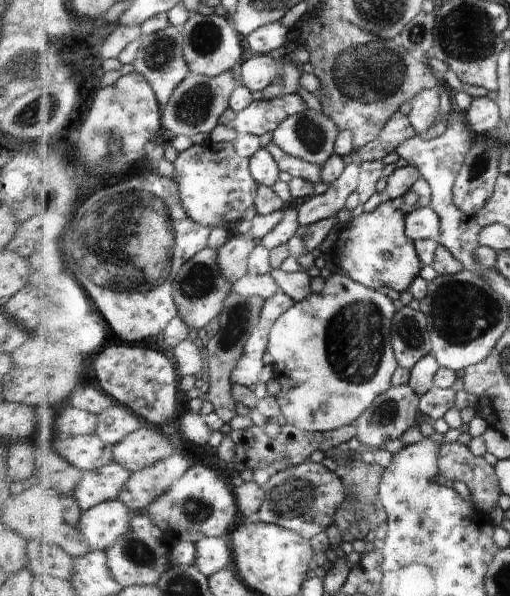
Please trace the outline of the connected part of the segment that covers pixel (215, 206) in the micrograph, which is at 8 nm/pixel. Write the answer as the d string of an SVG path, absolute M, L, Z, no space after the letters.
M208 139L202 144L194 144L193 149L182 152L175 161L175 179L181 189L182 202L188 214L193 215L193 219L201 225L209 227L219 227L219 225L231 225L234 227L241 219L247 215L249 206L254 206L259 188L262 186L252 174L251 161L242 155L234 143L216 142Z

